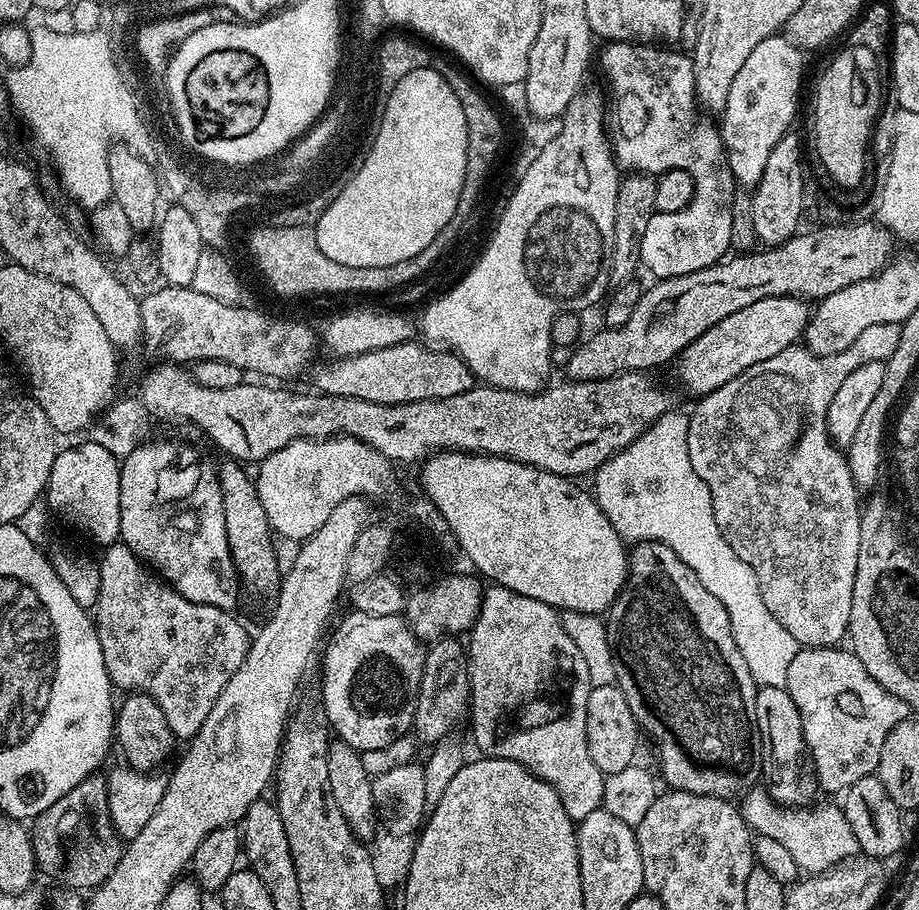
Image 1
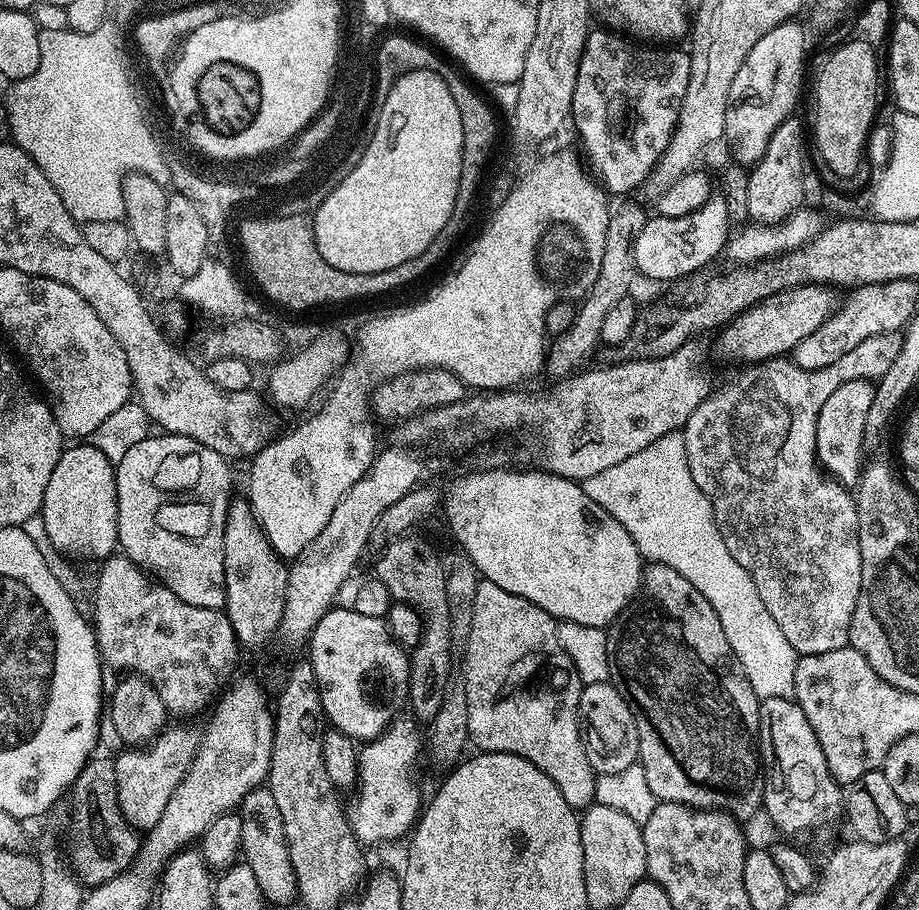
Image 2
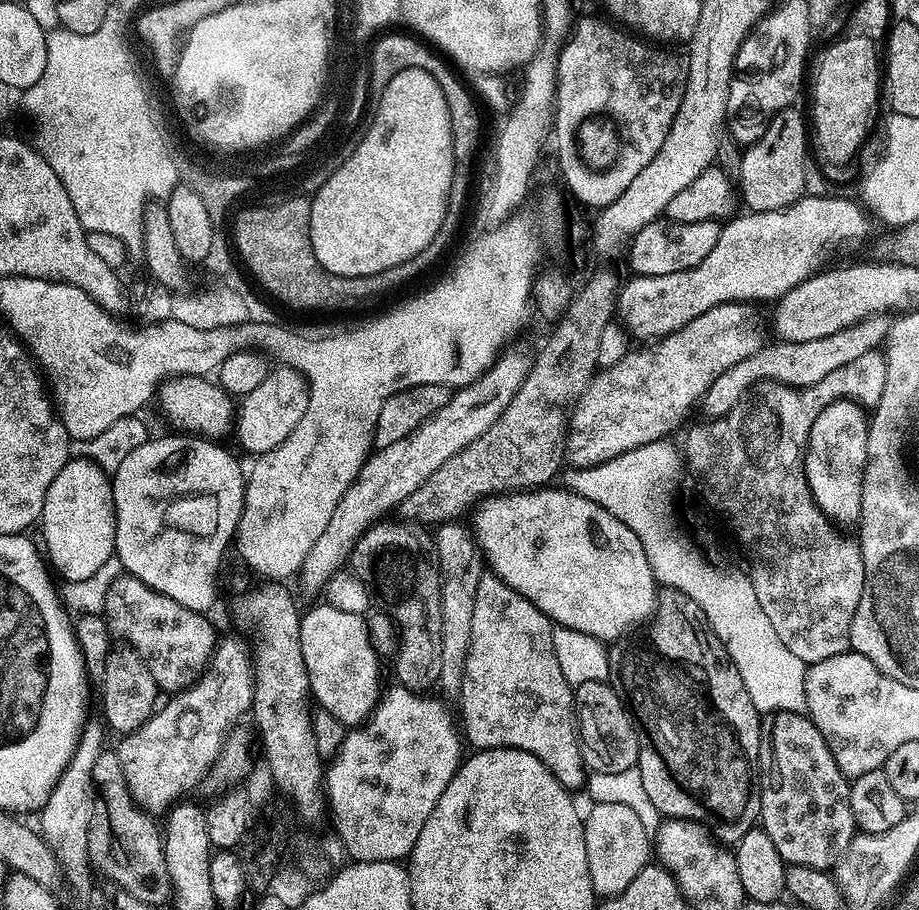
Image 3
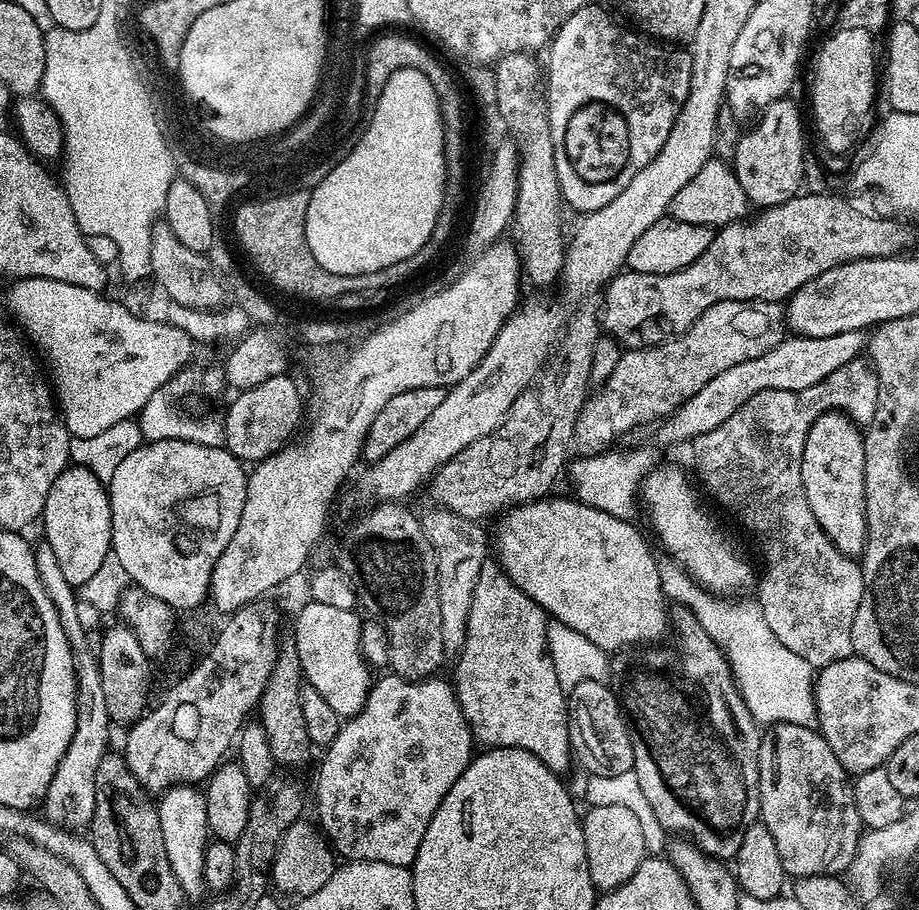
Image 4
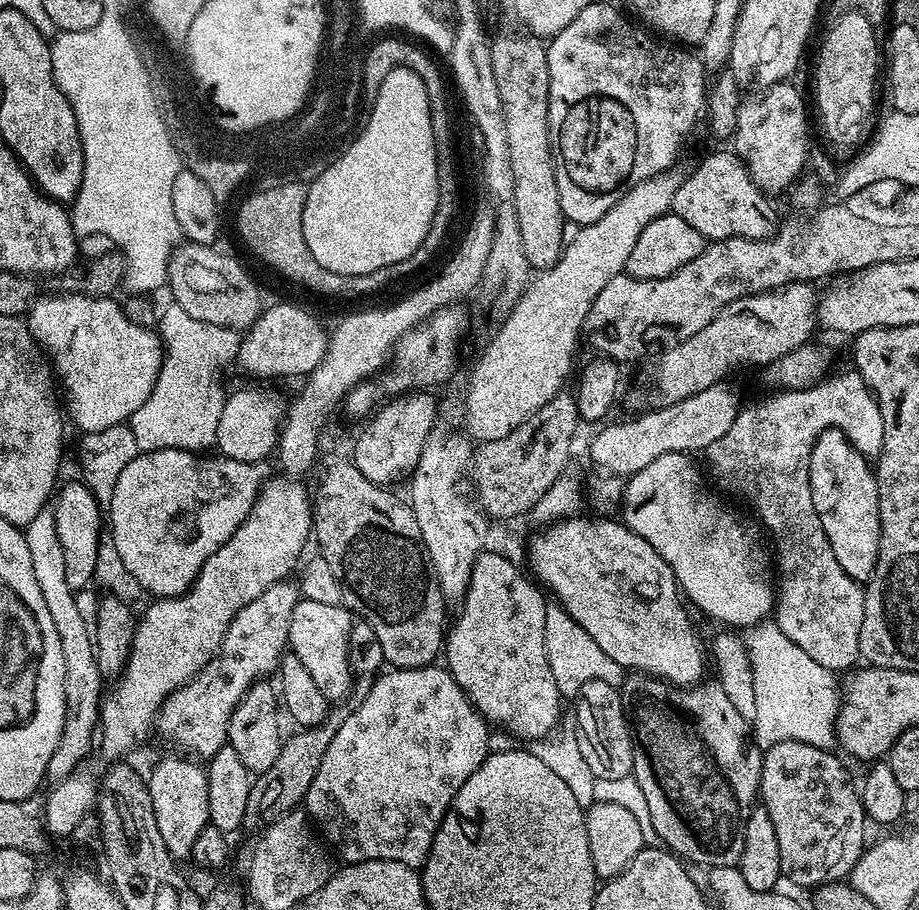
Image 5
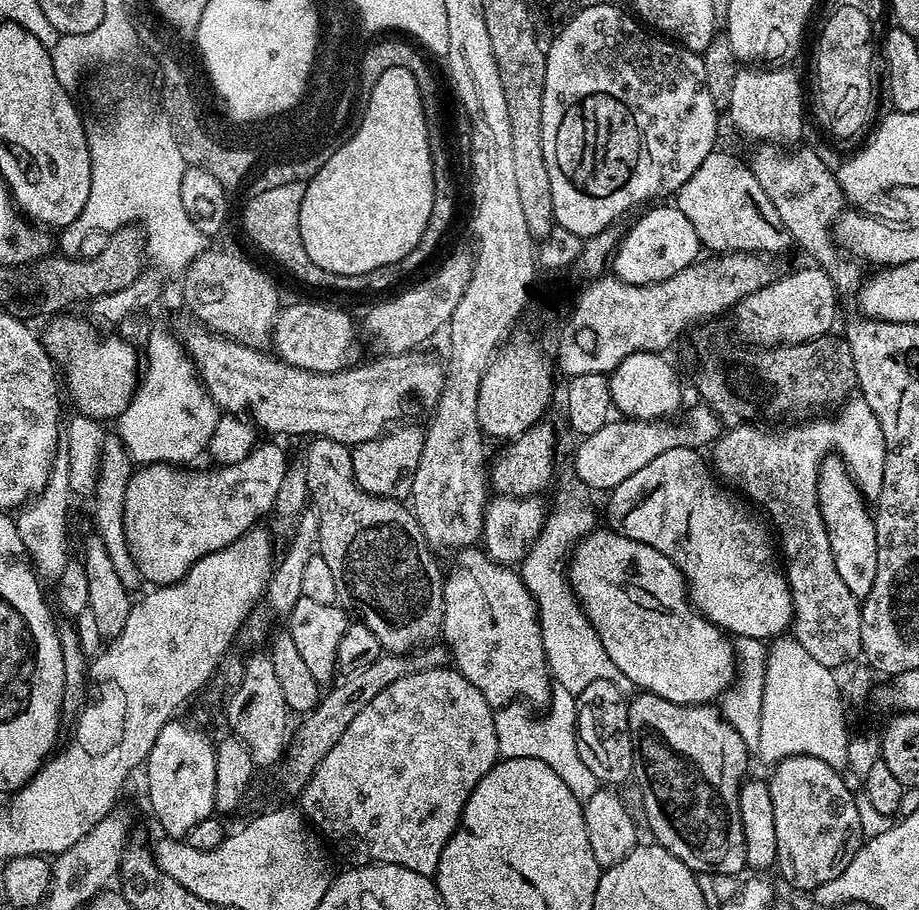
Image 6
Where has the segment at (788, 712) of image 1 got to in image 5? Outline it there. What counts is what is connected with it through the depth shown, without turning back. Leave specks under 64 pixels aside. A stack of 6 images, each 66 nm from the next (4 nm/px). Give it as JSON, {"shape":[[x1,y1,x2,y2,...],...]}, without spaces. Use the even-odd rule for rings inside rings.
{"shape":[[793,740,778,742,763,753,758,796,774,824,782,876,808,890,843,881,866,847,866,817,857,785,848,781,844,764,834,753]]}

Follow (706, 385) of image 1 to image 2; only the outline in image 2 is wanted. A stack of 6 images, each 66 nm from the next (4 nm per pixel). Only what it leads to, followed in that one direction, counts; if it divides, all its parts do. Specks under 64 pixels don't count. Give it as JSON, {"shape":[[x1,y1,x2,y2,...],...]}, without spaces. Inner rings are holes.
{"shape":[[803,284,758,301,753,308,735,316,729,324,719,329,721,354,728,360,745,360,748,366,787,357,798,342,802,342,802,338,810,338,810,334,814,334,822,322,833,316,838,307,835,294,825,284]]}

